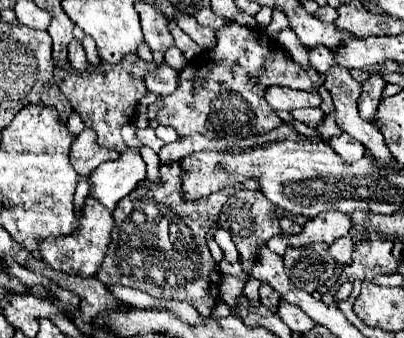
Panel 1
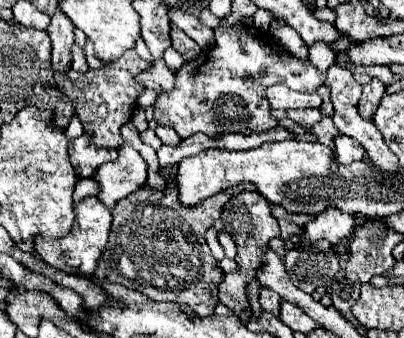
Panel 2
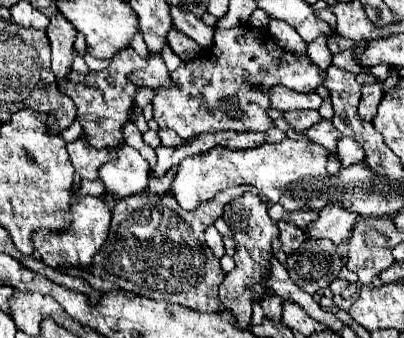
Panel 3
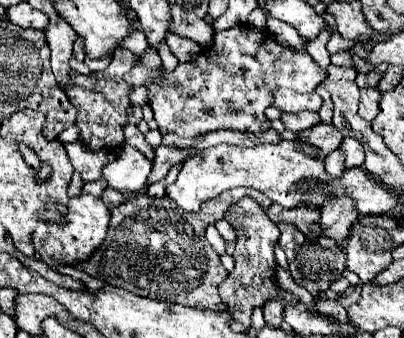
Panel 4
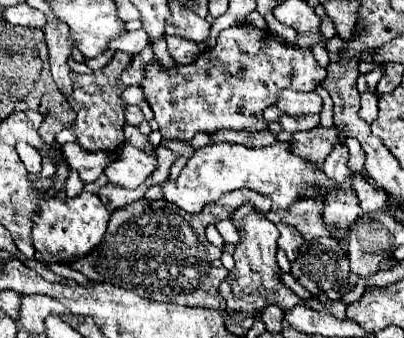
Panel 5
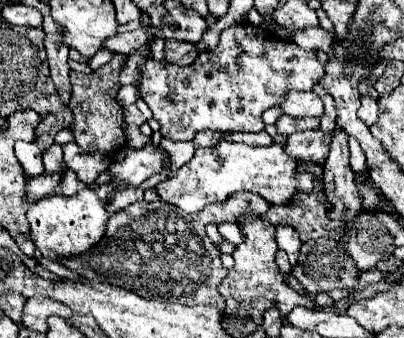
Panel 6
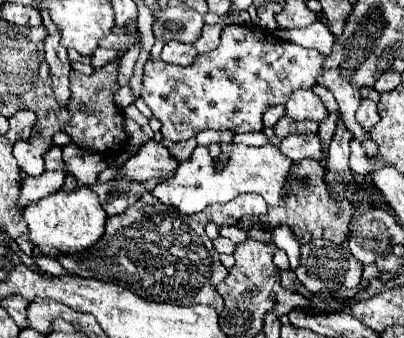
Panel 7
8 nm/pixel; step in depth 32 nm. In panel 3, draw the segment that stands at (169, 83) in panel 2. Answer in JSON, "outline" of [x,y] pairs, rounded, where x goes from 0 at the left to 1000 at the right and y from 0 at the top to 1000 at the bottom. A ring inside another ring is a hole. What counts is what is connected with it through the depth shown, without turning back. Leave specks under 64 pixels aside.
{"outline":[[[366,166],[366,189],[347,207],[332,207],[322,237],[337,254],[366,254],[366,260],[391,260],[391,254],[421,254],[421,219],[406,195],[406,178],[396,166]]]}

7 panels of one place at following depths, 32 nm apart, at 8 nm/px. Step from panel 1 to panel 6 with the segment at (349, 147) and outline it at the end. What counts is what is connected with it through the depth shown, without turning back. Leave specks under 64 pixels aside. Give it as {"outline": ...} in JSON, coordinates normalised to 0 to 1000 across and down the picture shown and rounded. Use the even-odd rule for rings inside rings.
{"outline":[[[866,414],[866,497],[876,503],[876,515],[886,509],[911,509],[911,485],[906,485],[906,462],[891,438],[891,426],[881,414]]]}

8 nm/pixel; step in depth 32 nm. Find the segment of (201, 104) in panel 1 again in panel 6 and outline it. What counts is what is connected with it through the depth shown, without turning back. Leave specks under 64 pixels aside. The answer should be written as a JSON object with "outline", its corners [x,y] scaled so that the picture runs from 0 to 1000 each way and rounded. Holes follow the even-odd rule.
{"outline":[[[584,71],[550,89],[545,130],[520,154],[495,154],[485,183],[470,195],[411,189],[366,172],[351,195],[351,296],[376,325],[381,349],[396,361],[396,396],[421,414],[475,414],[495,385],[545,385],[545,391],[644,391],[653,385],[649,337],[653,325],[698,308],[713,266],[767,269],[802,225],[802,195],[782,166],[782,148],[752,148],[728,124],[703,124],[683,112],[668,89]]]}

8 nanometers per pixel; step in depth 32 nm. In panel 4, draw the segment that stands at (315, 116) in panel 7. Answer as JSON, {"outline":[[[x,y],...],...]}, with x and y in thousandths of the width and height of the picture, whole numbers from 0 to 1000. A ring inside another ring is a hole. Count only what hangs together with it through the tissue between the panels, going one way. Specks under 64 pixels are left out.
{"outline":[[[688,260],[678,272],[678,314],[698,331],[787,331],[797,314],[797,290],[782,272],[767,278],[743,278],[713,260]]]}

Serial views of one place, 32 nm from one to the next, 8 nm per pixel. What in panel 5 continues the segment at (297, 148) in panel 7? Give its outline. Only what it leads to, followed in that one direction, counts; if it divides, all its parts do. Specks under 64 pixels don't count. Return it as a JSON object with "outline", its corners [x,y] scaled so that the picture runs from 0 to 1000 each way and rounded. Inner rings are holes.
{"outline":[[[772,379],[752,391],[728,391],[723,396],[723,450],[743,450],[757,473],[772,473],[777,485],[802,479],[802,467],[817,456],[827,426],[837,420],[837,385],[832,379]]]}

